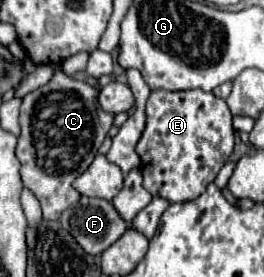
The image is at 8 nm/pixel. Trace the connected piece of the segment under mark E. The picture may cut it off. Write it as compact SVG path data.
M153 90L147 100L147 126L137 142L145 190L171 204L197 200L233 152L235 130L231 120L225 100L213 92Z

